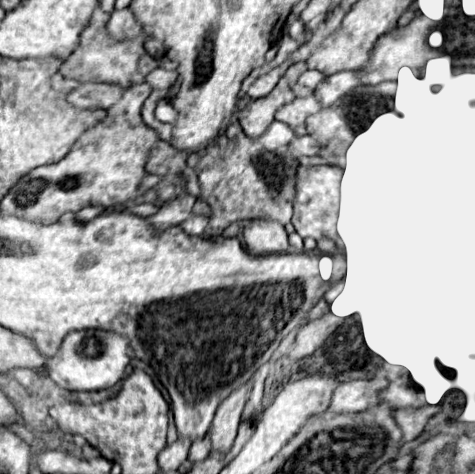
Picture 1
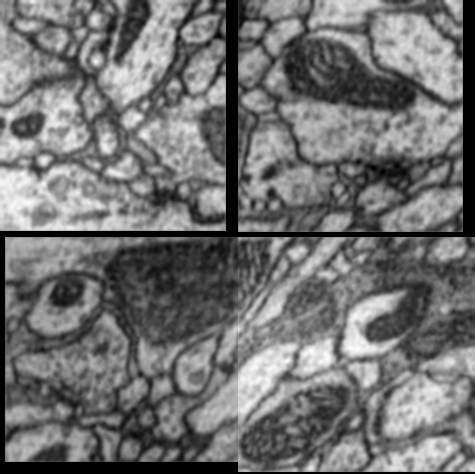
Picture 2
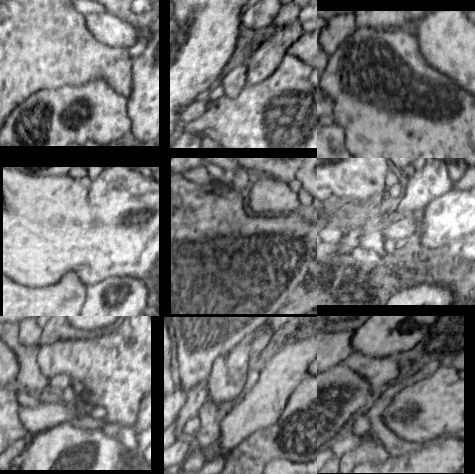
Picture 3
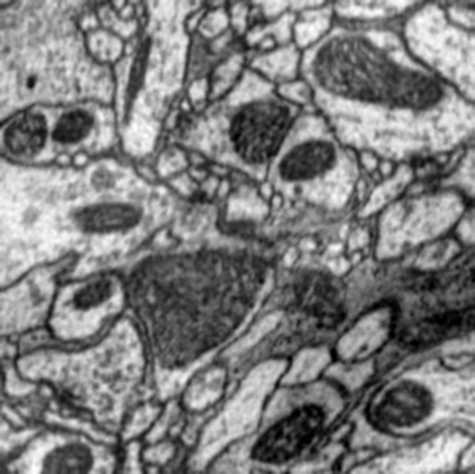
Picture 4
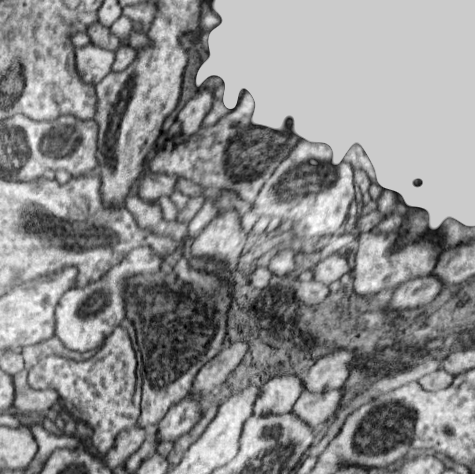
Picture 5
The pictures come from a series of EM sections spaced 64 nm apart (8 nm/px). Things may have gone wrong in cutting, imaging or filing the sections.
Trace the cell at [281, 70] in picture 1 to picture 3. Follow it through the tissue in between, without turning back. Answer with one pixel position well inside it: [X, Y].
[260, 16]

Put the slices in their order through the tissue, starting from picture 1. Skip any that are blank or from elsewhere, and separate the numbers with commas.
1, 2, 3, 4, 5

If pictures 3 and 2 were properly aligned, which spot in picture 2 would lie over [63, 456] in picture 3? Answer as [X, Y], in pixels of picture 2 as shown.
[44, 453]

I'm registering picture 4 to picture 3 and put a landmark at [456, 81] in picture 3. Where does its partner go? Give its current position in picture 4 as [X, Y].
[430, 73]

